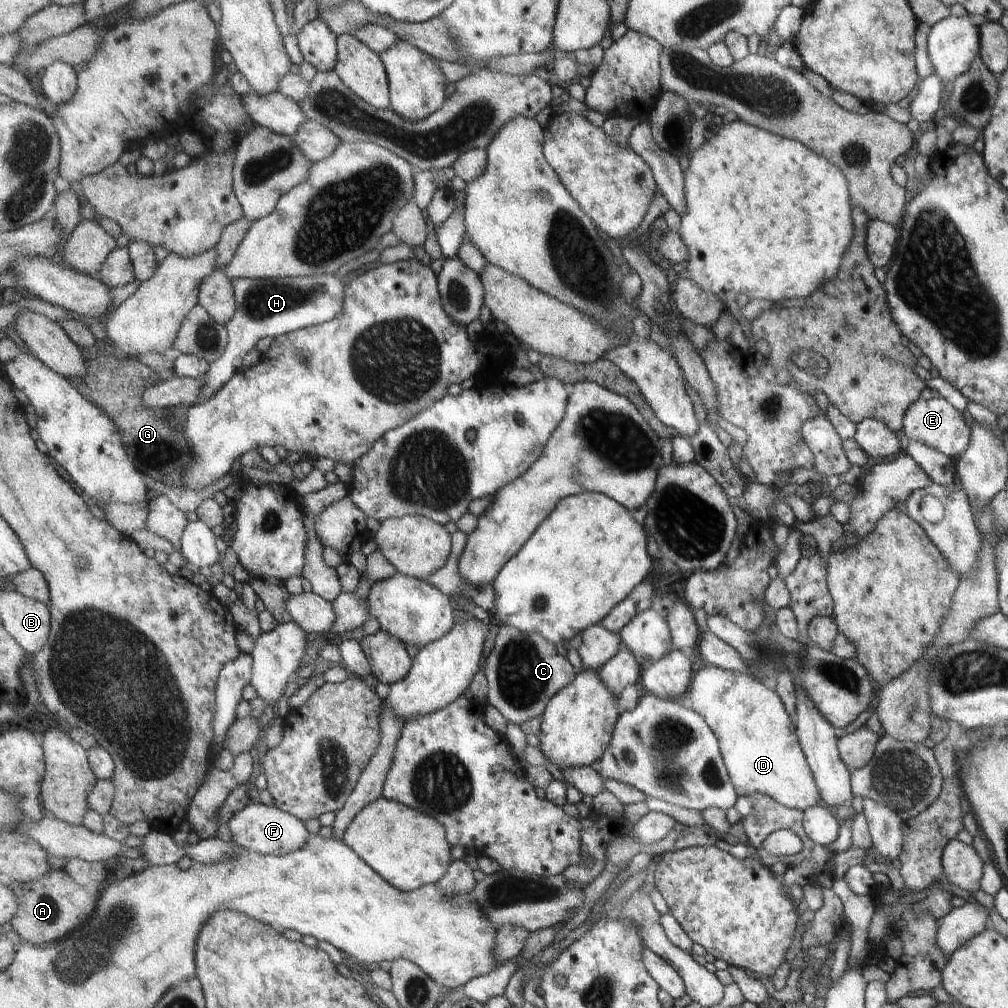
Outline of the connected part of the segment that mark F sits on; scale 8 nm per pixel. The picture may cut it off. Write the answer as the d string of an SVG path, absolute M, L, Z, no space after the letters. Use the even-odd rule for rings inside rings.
M250 803L243 810L234 814L227 825L237 844L263 854L282 856L282 854L300 850L308 844L308 838L310 838L310 830L300 818L275 806L265 806L261 803Z

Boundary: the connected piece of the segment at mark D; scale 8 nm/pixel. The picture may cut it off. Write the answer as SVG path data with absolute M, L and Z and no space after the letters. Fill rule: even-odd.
M707 665L694 676L694 687L687 700L714 732L738 796L750 797L758 792L785 808L802 812L818 804L822 796L800 747L796 726L773 689L746 674Z

